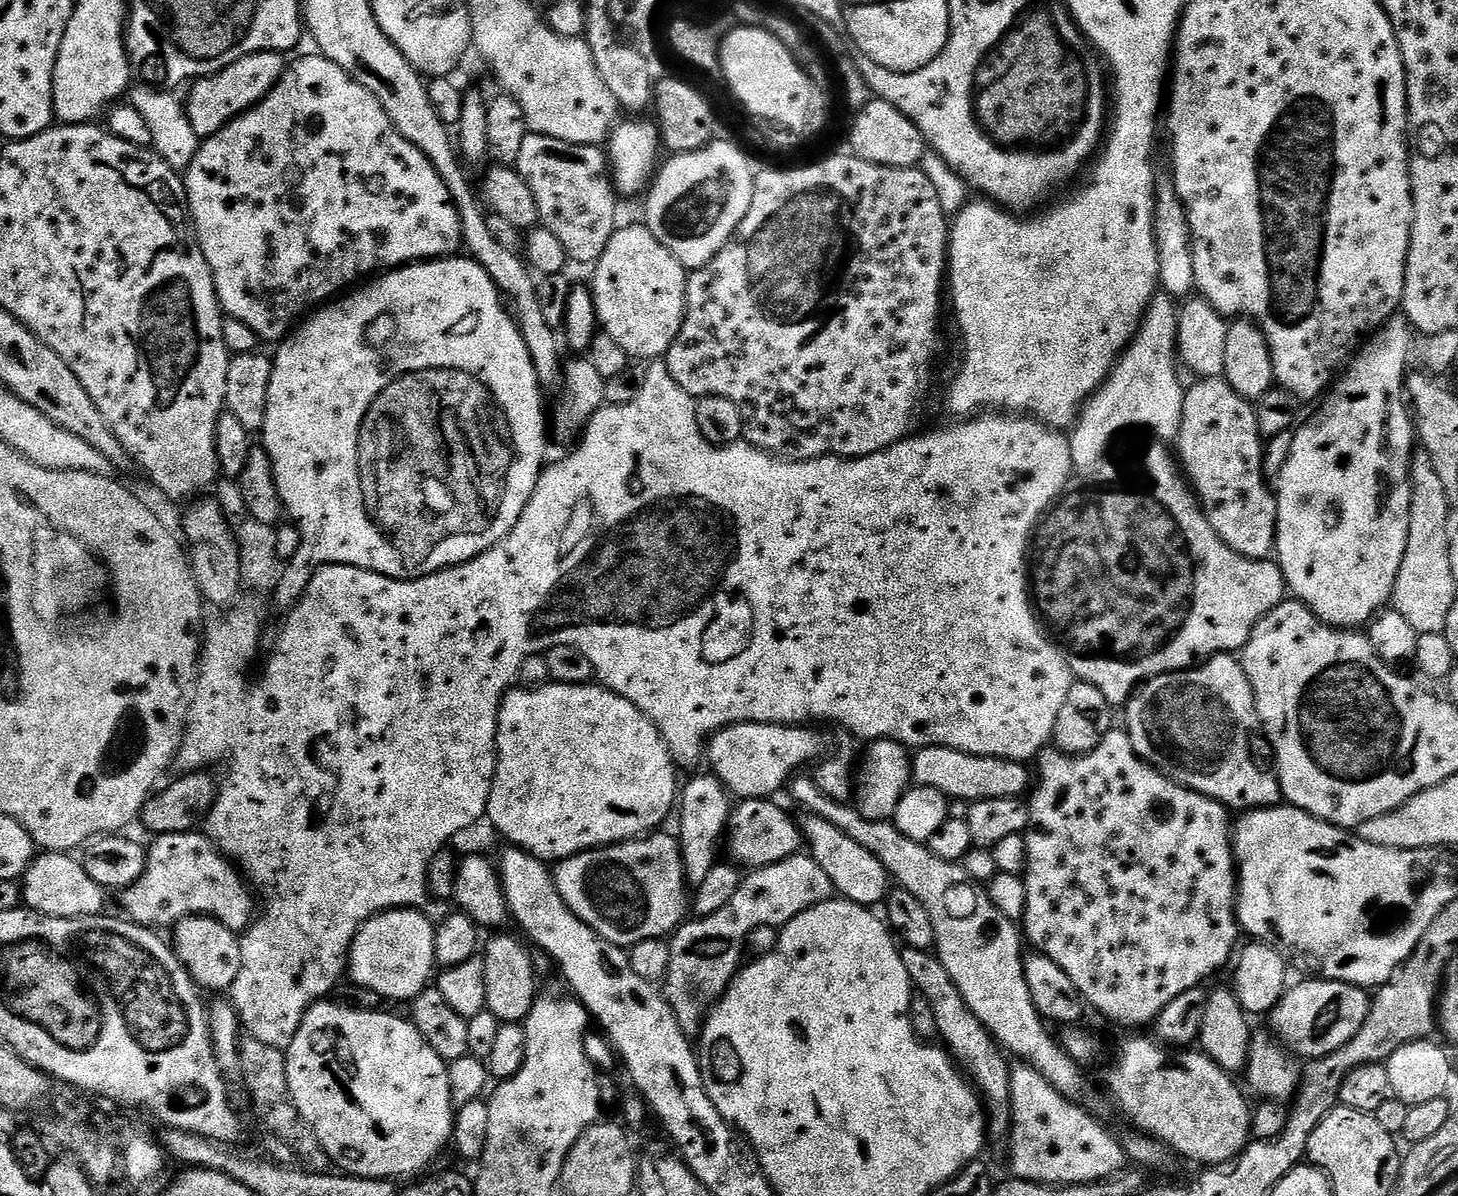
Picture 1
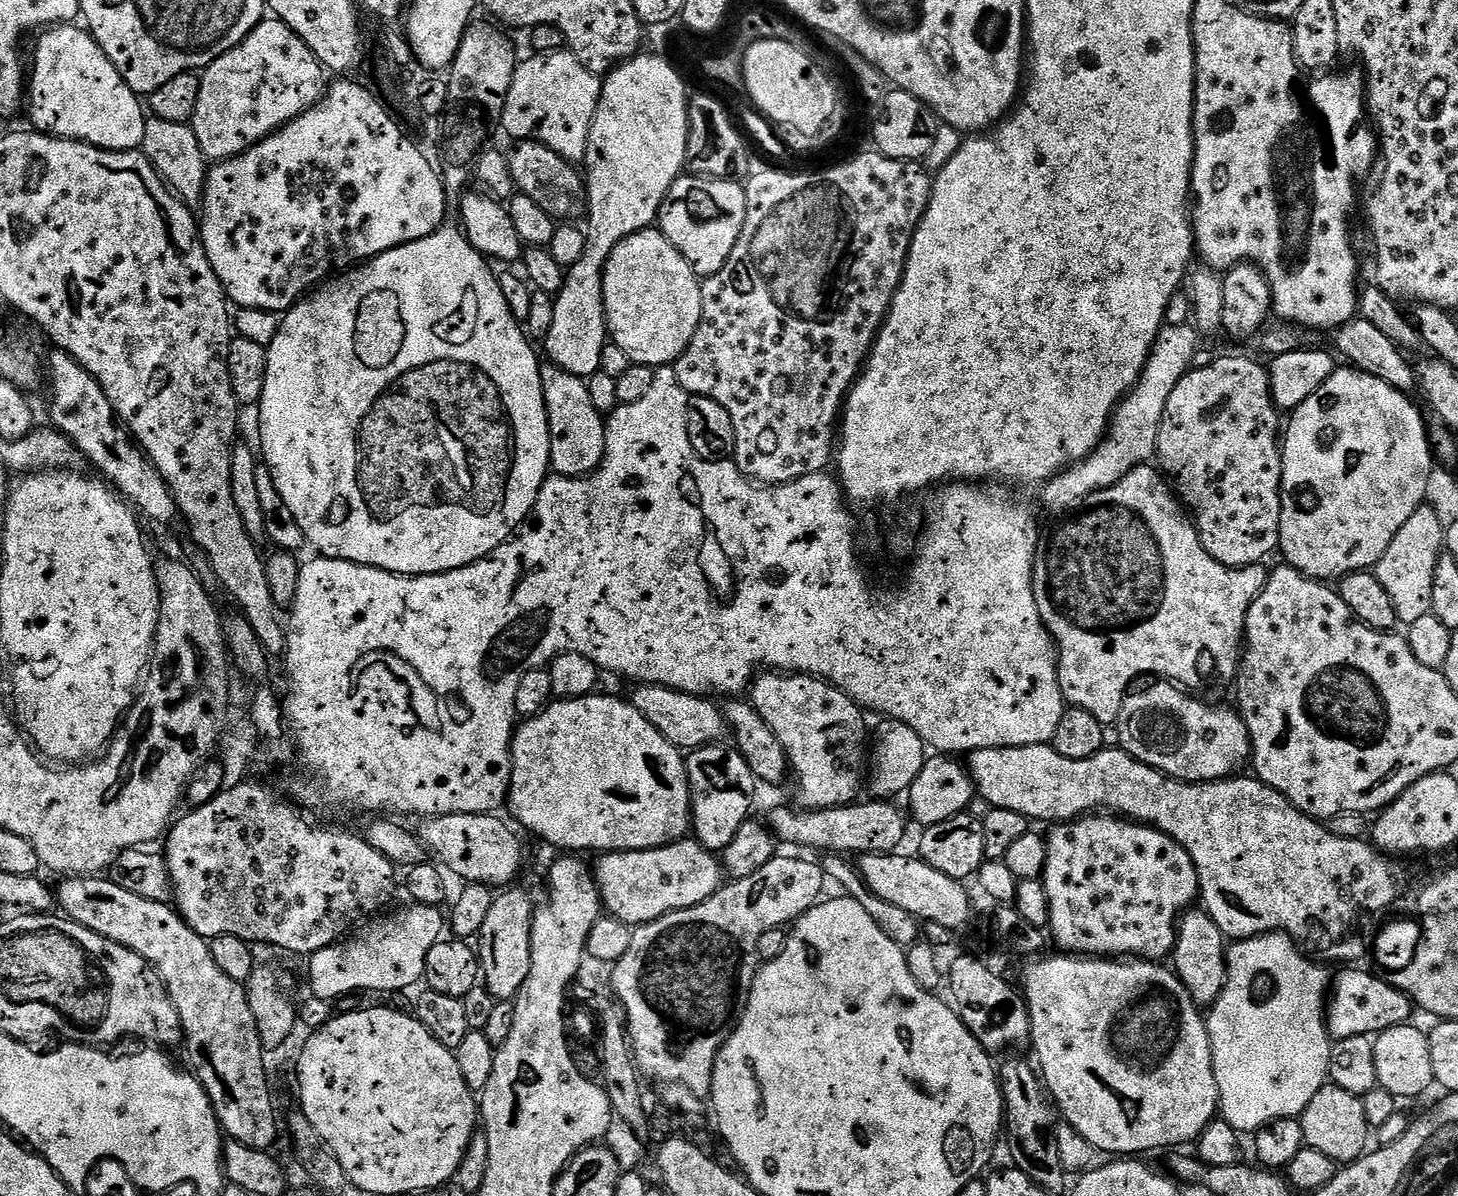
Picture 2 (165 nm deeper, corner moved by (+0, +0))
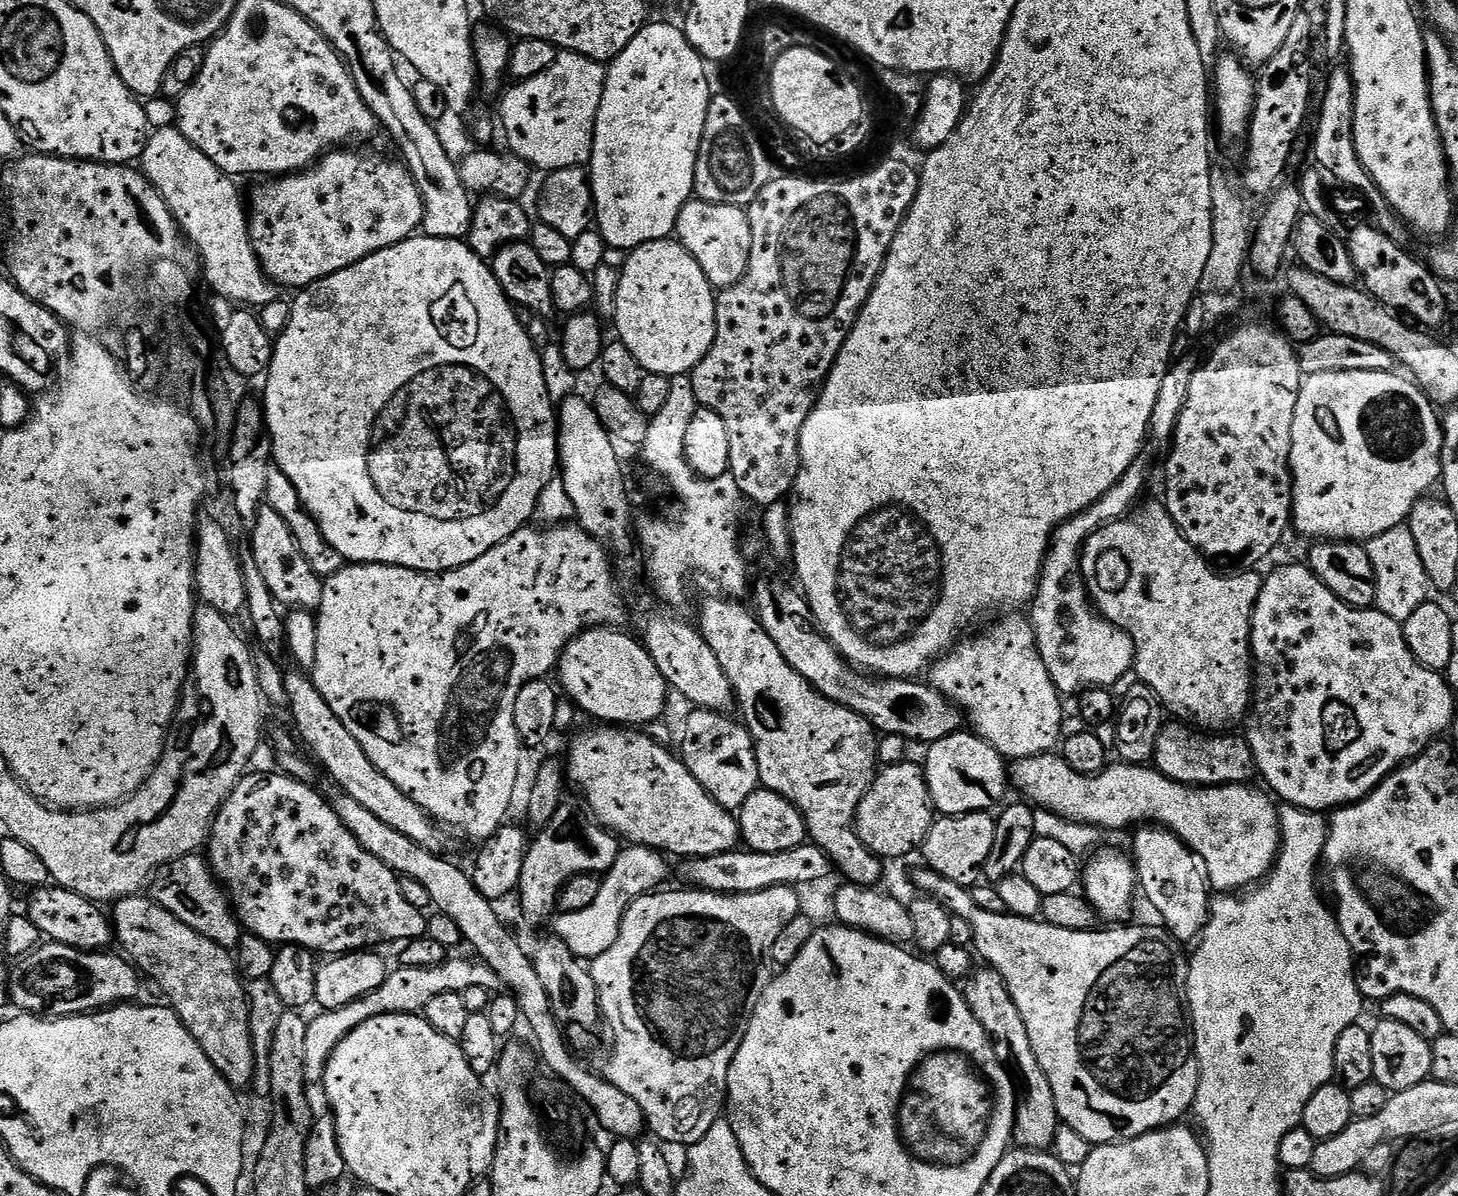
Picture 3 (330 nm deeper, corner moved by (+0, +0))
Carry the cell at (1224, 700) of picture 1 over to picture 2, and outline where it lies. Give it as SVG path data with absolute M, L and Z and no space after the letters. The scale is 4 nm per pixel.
M1171 682L1149 684L1152 684L1149 688L1144 688L1141 692L1133 691L1125 699L1120 719L1114 725L1115 731L1120 731L1119 747L1130 753L1138 762L1158 770L1163 776L1171 776L1173 780L1184 780L1188 784L1209 784L1215 780L1227 780L1243 773L1249 767L1252 739L1239 711L1232 709L1231 712L1220 704L1207 704L1204 700L1195 700L1192 697L1195 695L1181 690Z

